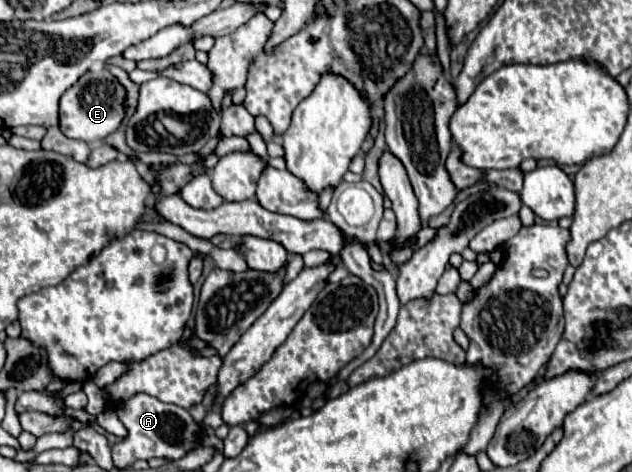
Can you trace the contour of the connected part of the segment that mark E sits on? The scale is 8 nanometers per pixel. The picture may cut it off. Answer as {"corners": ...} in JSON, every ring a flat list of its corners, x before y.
{"corners":[[104,67,100,71,88,71,76,85,72,85,60,99,60,129,70,139,86,143,102,141,114,133,126,115,126,89,124,85]]}

